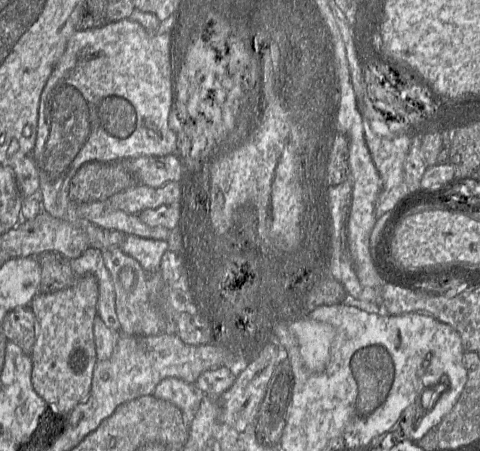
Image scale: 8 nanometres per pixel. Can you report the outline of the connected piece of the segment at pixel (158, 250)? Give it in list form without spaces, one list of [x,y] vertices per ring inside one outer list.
[[[126,235],[120,248],[135,258],[149,273],[159,270],[162,256],[169,249],[169,243],[166,240]]]

